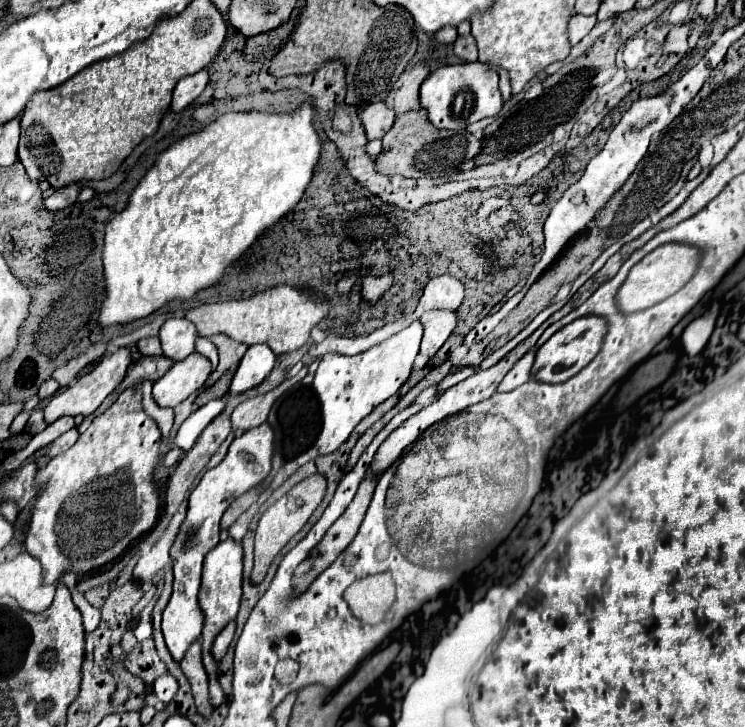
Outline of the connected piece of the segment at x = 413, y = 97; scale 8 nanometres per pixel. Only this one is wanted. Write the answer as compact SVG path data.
M416 65L410 71L404 71L398 81L394 83L392 91L386 97L386 105L394 107L396 113L406 113L410 109L420 109L418 101L418 89L422 81L428 77L428 67L426 65Z

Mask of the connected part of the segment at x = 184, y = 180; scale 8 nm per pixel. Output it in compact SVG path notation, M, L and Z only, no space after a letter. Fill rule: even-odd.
M300 103L286 113L238 111L216 117L202 131L176 139L156 155L154 165L130 193L124 211L106 225L102 263L104 299L98 315L100 327L126 325L148 317L176 299L192 299L198 291L216 285L252 243L276 225L304 195L320 159L320 137L314 129L314 107Z

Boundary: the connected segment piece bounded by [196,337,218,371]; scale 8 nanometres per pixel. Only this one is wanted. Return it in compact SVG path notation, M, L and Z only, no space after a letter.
M198 337L198 341L196 341L196 351L208 357L212 364L212 371L214 371L216 369L216 365L218 365L218 353L216 353L214 343L212 343L212 341L208 341L208 339L204 339L204 337Z

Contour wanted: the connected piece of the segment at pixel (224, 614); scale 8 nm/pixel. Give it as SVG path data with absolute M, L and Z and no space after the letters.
M232 537L226 541L220 541L204 559L204 571L202 571L202 585L200 585L200 607L204 613L204 629L202 629L202 661L204 669L210 679L210 701L214 707L218 707L224 701L224 693L218 683L218 665L212 657L210 649L216 639L216 635L232 621L236 619L238 605L242 597L242 545L236 543Z

